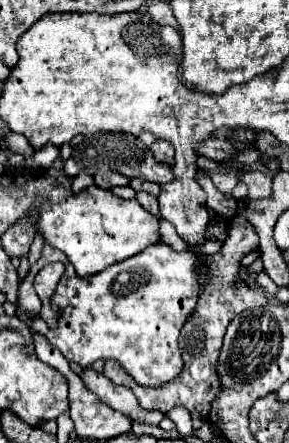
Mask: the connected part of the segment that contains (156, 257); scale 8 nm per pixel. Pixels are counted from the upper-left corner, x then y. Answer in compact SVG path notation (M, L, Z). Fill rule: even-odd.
M157 243L157 247L147 247L147 251L143 251L131 259L125 259L123 263L115 263L115 265L107 267L99 275L79 277L79 275L75 275L75 269L71 267L69 259L61 251L53 249L51 245L45 245L41 259L35 265L31 265L27 279L19 287L17 315L23 321L27 321L27 325L33 331L45 335L47 341L51 343L51 347L59 349L67 361L79 363L81 367L89 367L97 359L115 359L125 367L125 371L139 385L159 387L159 385L175 379L183 369L183 359L181 359L181 351L177 345L177 337L179 337L179 331L185 325L187 317L195 311L197 299L201 295L195 263L199 263L199 259L195 259L195 255L191 255L191 251L175 251L165 243ZM53 261L61 261L65 265L65 273L69 273L69 275L63 277L63 281L57 285L57 289L53 293L51 307L55 307L55 311L59 313L59 319L57 319L57 325L49 329L47 323L39 317L41 299L37 297L37 293L33 289L33 277L39 273L39 269L43 269L47 263L53 263Z

